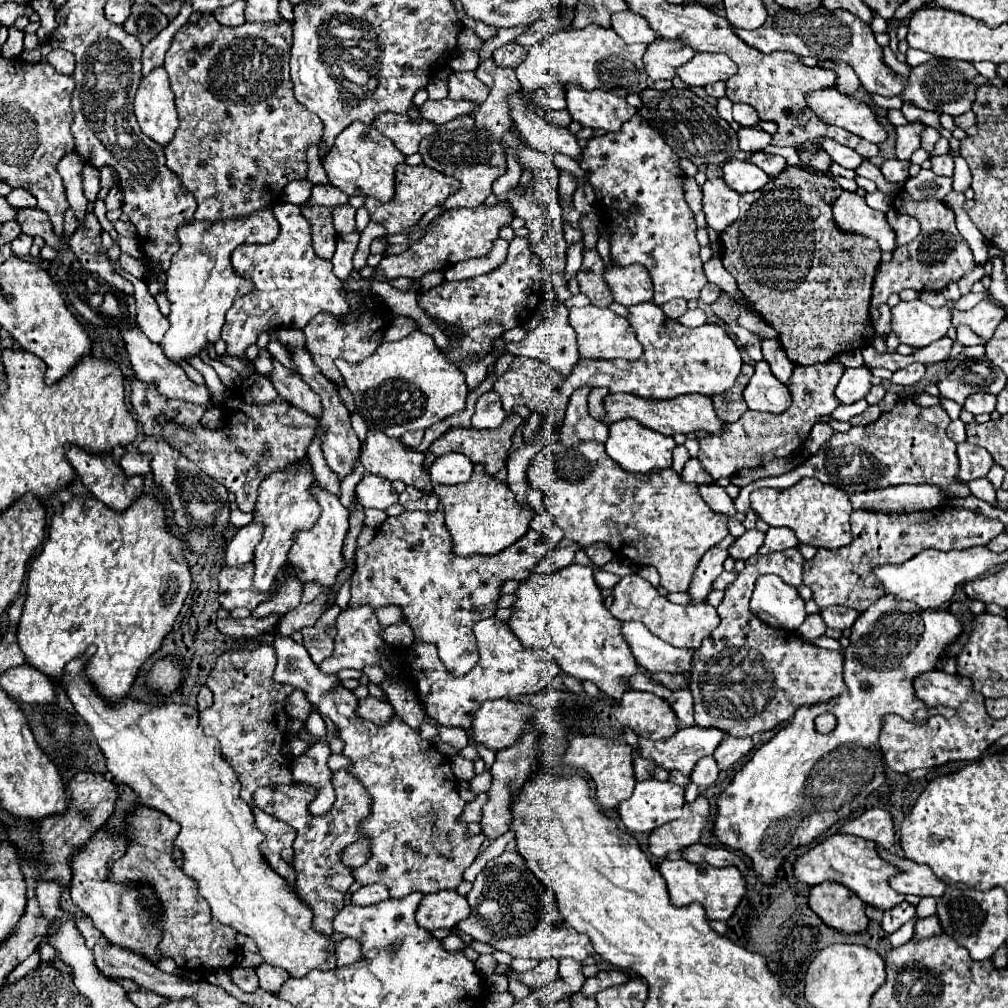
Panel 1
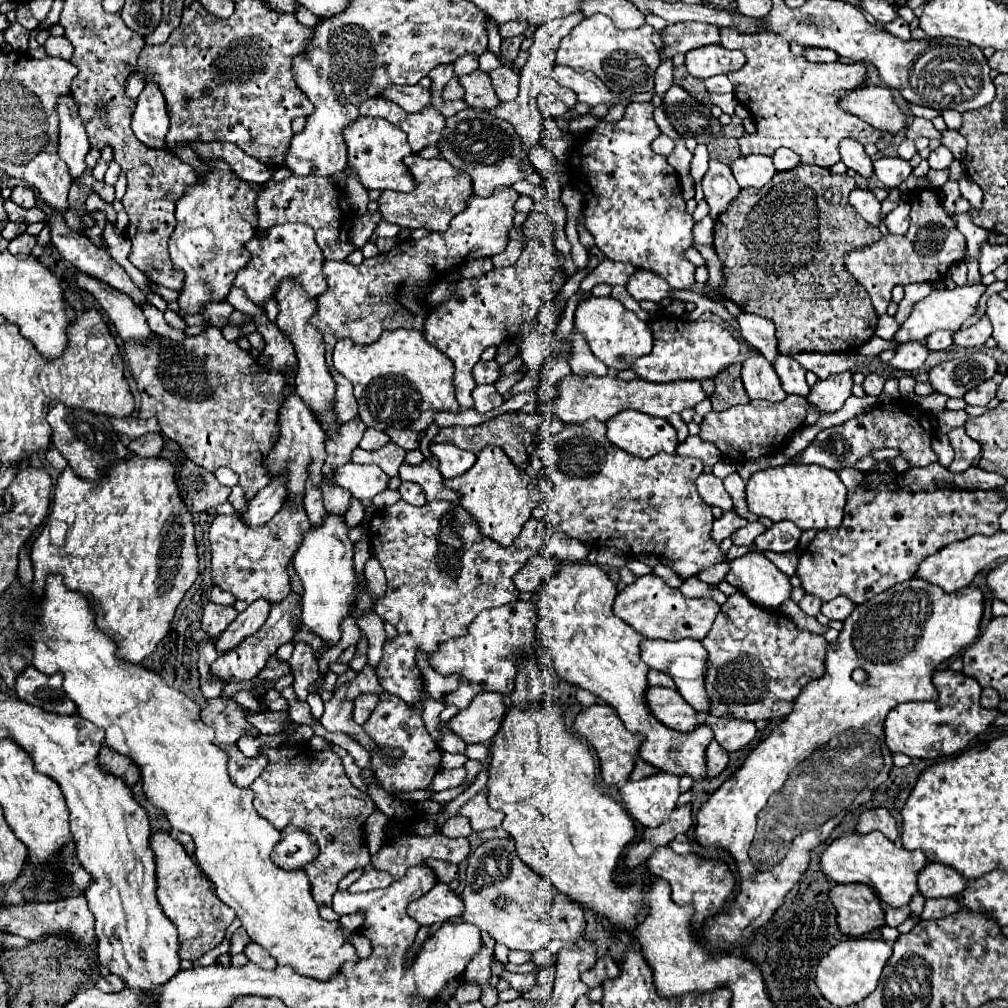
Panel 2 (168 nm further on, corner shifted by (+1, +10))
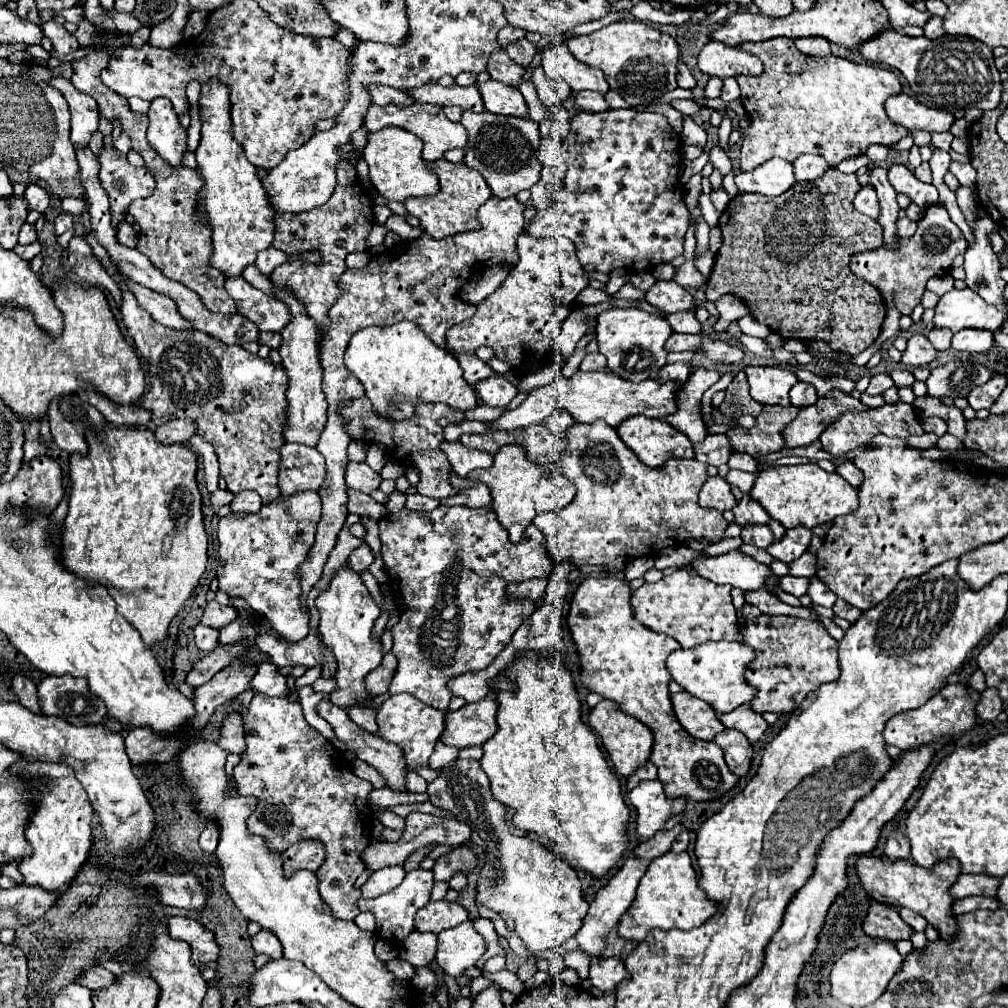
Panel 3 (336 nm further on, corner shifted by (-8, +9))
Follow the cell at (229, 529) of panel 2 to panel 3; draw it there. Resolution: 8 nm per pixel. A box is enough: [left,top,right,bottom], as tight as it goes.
[218,491,322,641]

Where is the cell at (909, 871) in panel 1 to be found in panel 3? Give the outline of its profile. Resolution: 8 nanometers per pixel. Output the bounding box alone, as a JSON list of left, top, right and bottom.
[950,875,1000,899]

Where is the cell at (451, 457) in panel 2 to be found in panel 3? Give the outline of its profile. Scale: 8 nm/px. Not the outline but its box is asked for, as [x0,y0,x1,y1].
[442,441,494,477]

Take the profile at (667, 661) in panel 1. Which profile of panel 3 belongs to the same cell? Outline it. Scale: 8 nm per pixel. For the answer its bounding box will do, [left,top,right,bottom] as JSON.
[666,641,754,713]

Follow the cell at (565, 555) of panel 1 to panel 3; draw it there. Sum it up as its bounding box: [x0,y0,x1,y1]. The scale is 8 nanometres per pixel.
[508,579,546,601]

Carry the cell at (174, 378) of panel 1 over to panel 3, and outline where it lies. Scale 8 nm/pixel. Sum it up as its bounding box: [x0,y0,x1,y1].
[68,237,122,305]

